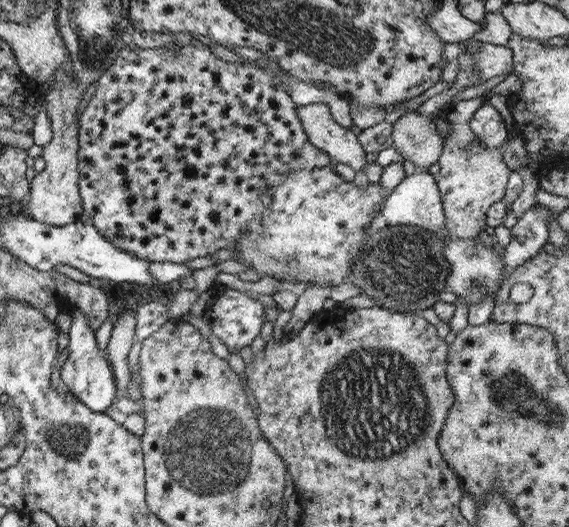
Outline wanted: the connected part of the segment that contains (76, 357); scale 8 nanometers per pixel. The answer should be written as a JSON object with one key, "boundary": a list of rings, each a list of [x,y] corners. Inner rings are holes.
{"boundary":[[[69,310],[67,313],[72,321],[67,332],[67,358],[58,370],[61,382],[67,386],[69,393],[90,408],[91,412],[102,413],[111,406],[111,400],[116,396],[116,386],[110,364],[106,359],[106,353],[97,347],[94,333],[88,327],[86,316],[78,310]]]}

